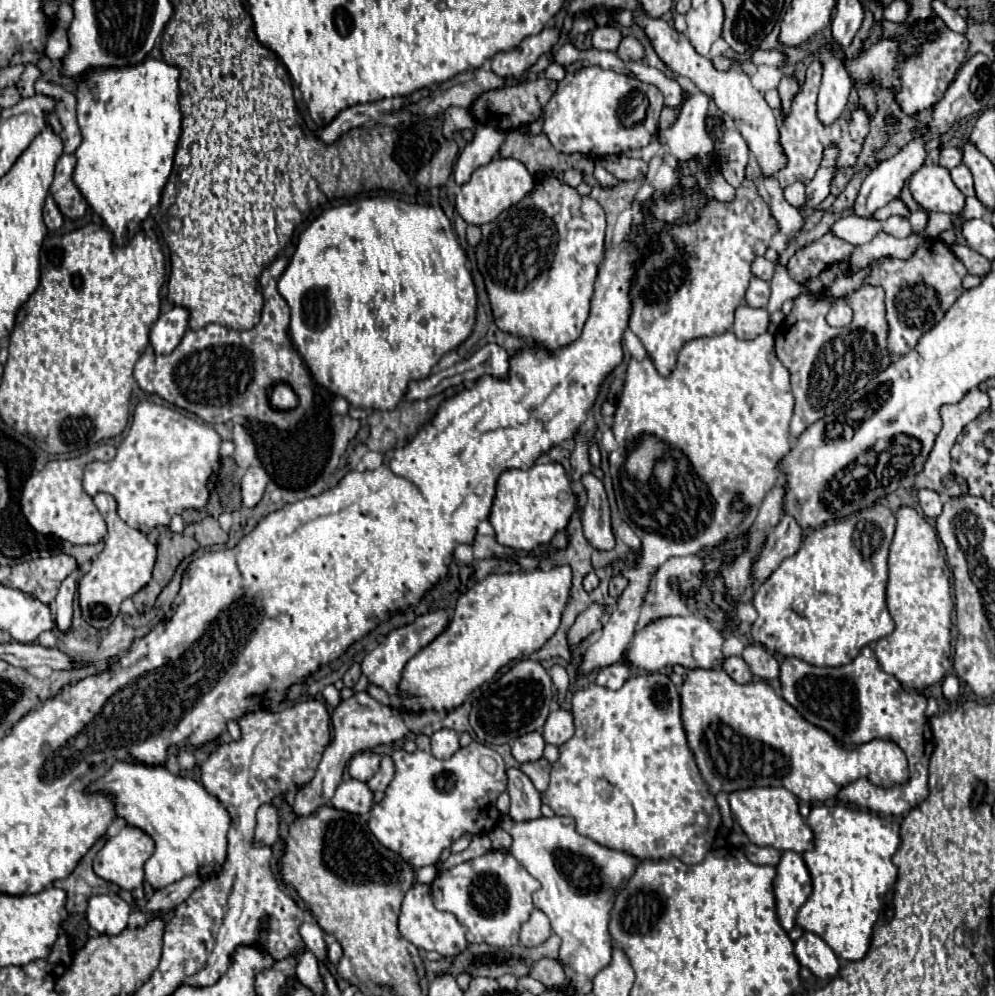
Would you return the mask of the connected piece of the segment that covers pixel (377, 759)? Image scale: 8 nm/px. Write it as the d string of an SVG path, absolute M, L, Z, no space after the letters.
M363 751L363 753L357 753L357 755L351 759L347 771L349 771L349 775L351 775L353 779L357 779L357 781L367 781L369 777L373 777L373 773L377 773L379 763L381 763L381 755L373 753L373 751Z

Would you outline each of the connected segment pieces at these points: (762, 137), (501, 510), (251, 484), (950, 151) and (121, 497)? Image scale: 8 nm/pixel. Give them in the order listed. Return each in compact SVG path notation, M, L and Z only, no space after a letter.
M639 7L633 15L635 15L637 23L645 29L647 37L651 39L651 43L653 43L657 55L669 65L669 69L675 71L675 73L681 75L681 77L691 79L697 89L709 93L709 95L713 97L713 101L717 103L717 107L719 107L727 117L731 117L731 119L737 123L737 129L741 131L743 139L747 141L751 153L755 153L757 163L759 163L763 175L765 175L765 177L773 177L779 169L783 169L783 167L787 165L787 157L785 157L785 153L783 153L783 149L781 149L781 143L779 143L777 117L773 115L773 111L771 111L771 107L767 105L767 101L763 99L763 95L751 85L749 77L747 77L745 73L741 73L741 71L735 71L735 69L731 69L731 71L717 71L717 69L713 69L711 61L709 61L707 57L701 57L701 55L691 47L689 39L687 39L683 33L675 31L673 27L669 27L667 21L663 21L663 19L649 19L649 17L643 13L641 7Z
M539 463L527 471L507 469L501 473L489 521L501 545L529 553L539 545L547 545L559 531L565 531L573 511L575 495L565 469L559 463Z
M249 467L247 473L241 479L243 507L255 507L261 501L267 483L269 483L269 475L265 473L265 469L261 469L261 467Z
M943 147L941 149L941 155L939 155L939 165L941 167L953 169L959 163L961 163L961 151L959 149L955 149L955 147Z
M141 401L133 411L133 423L127 437L119 445L115 459L105 463L89 463L85 467L83 487L89 495L95 495L99 491L111 493L117 501L121 519L141 533L151 533L151 529L155 529L157 525L169 525L175 513L183 513L185 509L203 509L207 505L209 491L213 489L219 471L219 445L221 437L217 435L217 431L196 415L167 403L159 405Z

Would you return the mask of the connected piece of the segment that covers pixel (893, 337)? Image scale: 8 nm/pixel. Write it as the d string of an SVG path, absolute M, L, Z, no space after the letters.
M927 239L909 261L883 259L873 267L865 283L881 285L885 289L891 355L909 353L917 345L919 337L943 319L947 309L963 293L961 281L965 275L965 265L961 265L961 261L953 257L951 249L941 239Z

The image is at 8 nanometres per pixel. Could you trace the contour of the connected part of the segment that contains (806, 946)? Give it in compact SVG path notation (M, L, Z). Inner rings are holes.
M805 931L795 941L795 957L819 979L831 979L839 973L839 959L833 949L815 933Z

